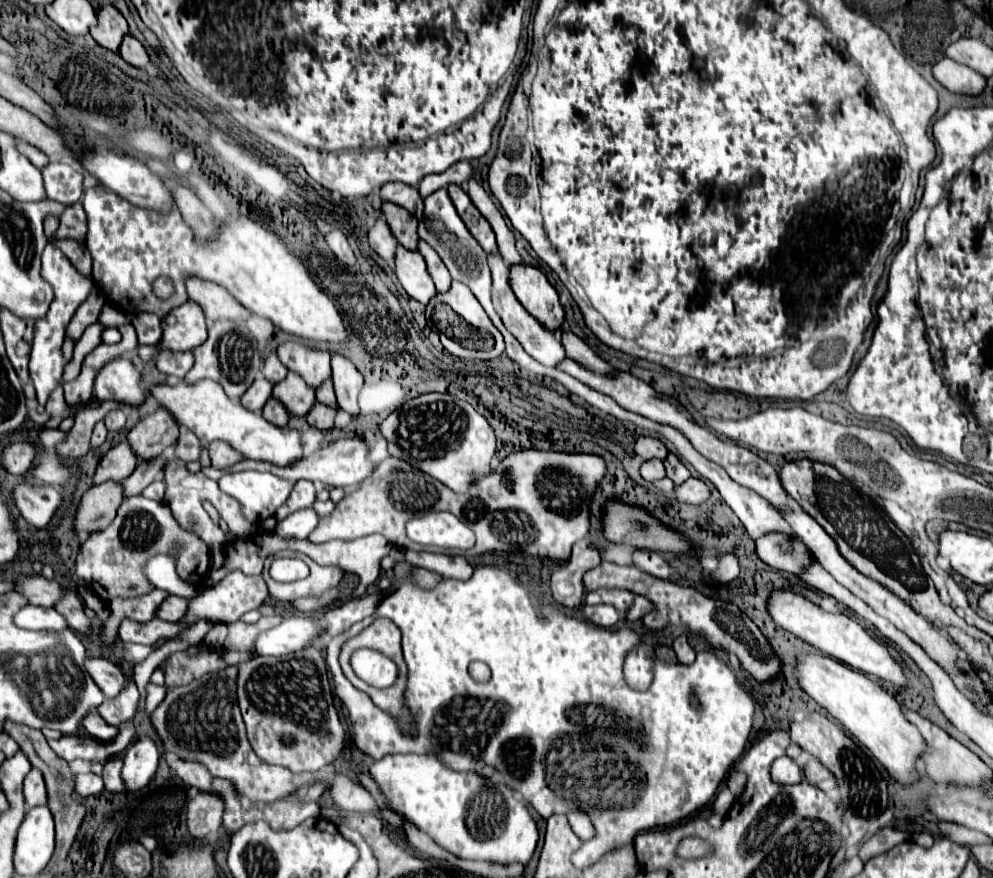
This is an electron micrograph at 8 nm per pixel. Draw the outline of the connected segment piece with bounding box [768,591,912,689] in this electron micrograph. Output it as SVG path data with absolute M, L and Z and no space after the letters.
M774 591L770 601L768 601L768 611L780 627L794 633L796 637L800 637L808 645L820 649L824 655L830 655L830 657L834 657L834 659L838 659L838 661L842 661L842 663L846 663L846 665L850 665L862 673L876 675L878 679L894 683L902 689L912 687L912 683L910 683L908 675L902 671L900 663L888 653L888 649L882 643L874 641L864 631L864 627L860 627L860 623L856 623L854 619L850 619L846 615L828 613L828 611L820 609L818 605L814 605L812 601L800 597L792 591Z

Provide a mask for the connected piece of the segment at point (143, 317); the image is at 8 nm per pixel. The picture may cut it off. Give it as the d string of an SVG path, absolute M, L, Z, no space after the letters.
M136 313L132 317L132 325L138 333L140 345L158 345L162 339L162 321L152 313Z

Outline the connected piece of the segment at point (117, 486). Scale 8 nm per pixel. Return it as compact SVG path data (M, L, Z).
M104 481L94 485L84 493L82 503L76 513L76 531L96 531L104 529L110 521L114 521L116 511L124 499L124 487L118 481Z

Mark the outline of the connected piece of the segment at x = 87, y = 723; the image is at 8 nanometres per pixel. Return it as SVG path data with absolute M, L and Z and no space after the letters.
M90 713L86 719L84 719L84 727L86 727L86 731L92 735L92 737L96 737L96 739L100 739L100 741L112 741L116 735L118 735L118 727L114 727L114 725L108 725L106 721L102 721L100 717L98 717L98 713Z

